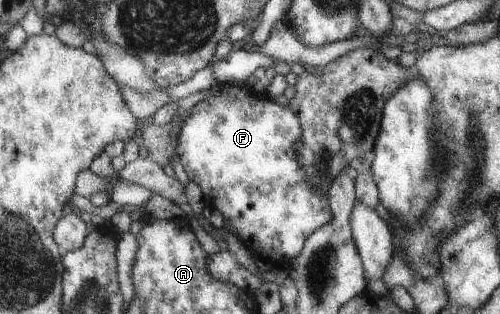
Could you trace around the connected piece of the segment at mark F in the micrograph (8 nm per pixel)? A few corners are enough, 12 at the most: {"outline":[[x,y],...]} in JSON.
{"outline":[[220,84],[177,154],[253,259],[331,220],[286,106]]}

